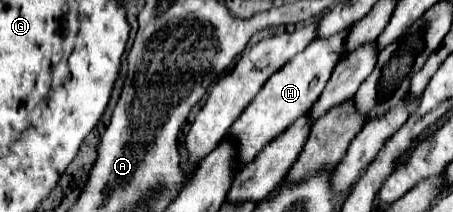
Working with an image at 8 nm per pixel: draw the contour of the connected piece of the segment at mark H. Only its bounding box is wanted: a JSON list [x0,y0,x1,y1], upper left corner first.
[225,32,347,164]

